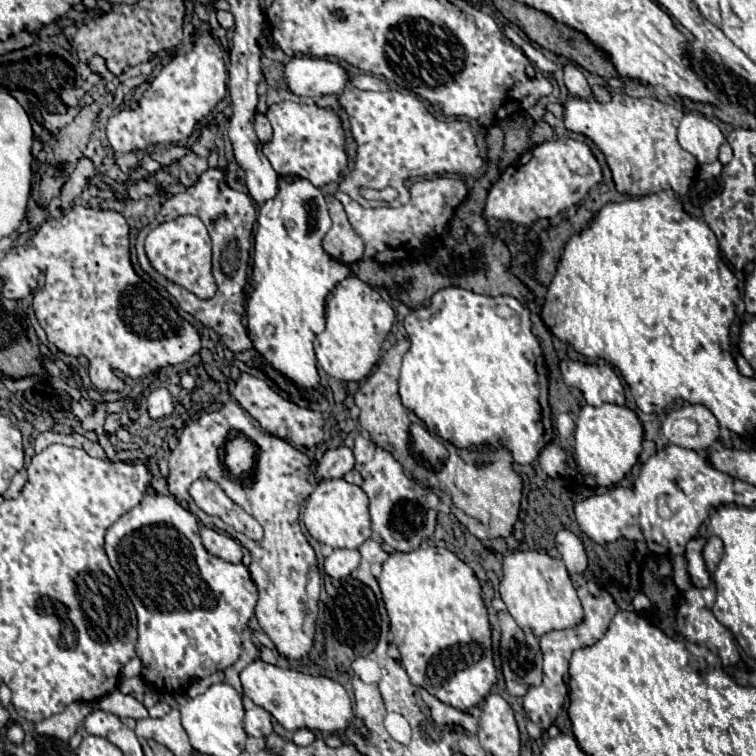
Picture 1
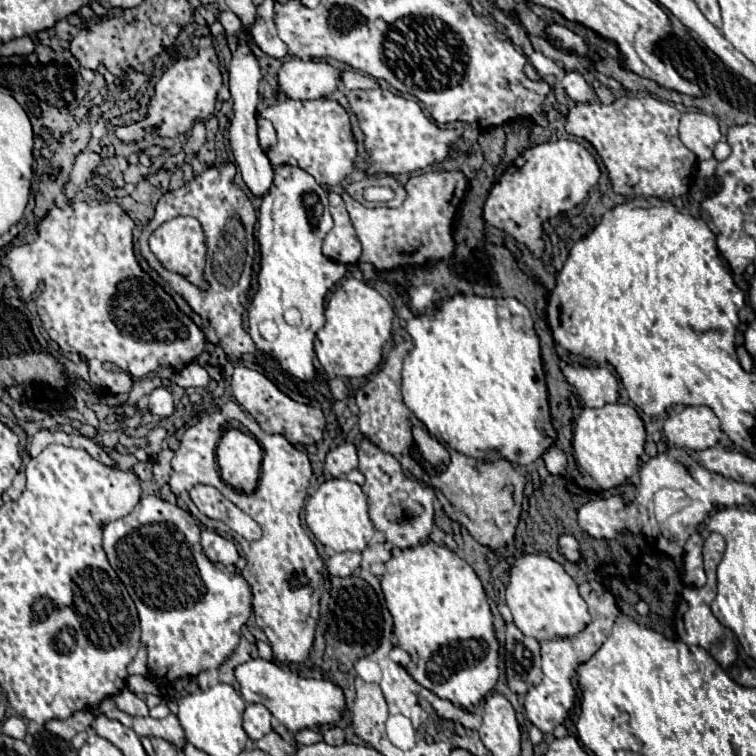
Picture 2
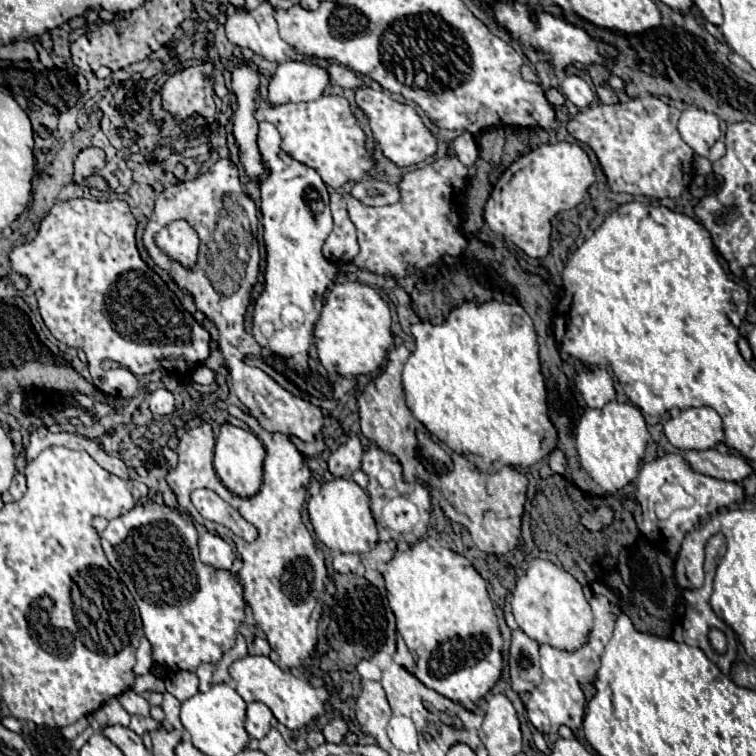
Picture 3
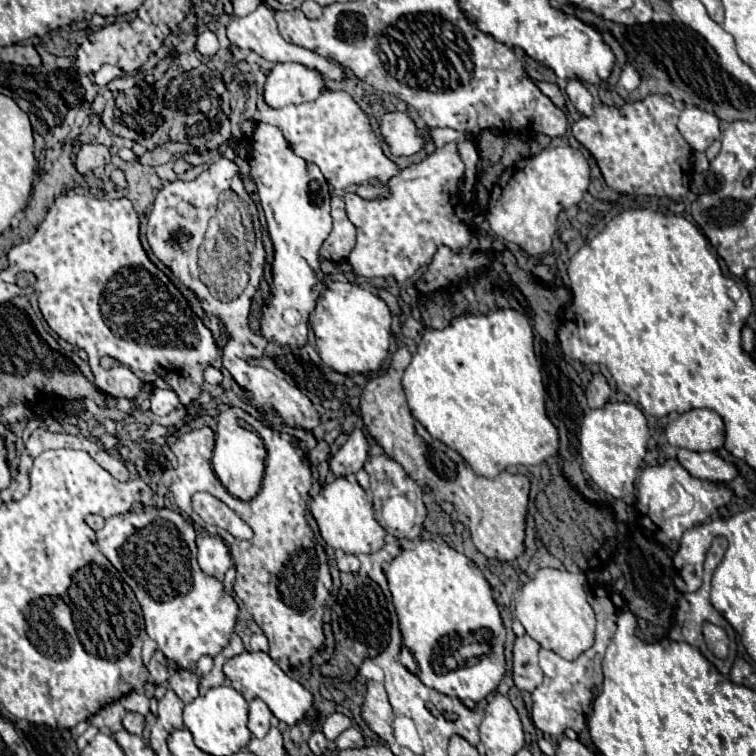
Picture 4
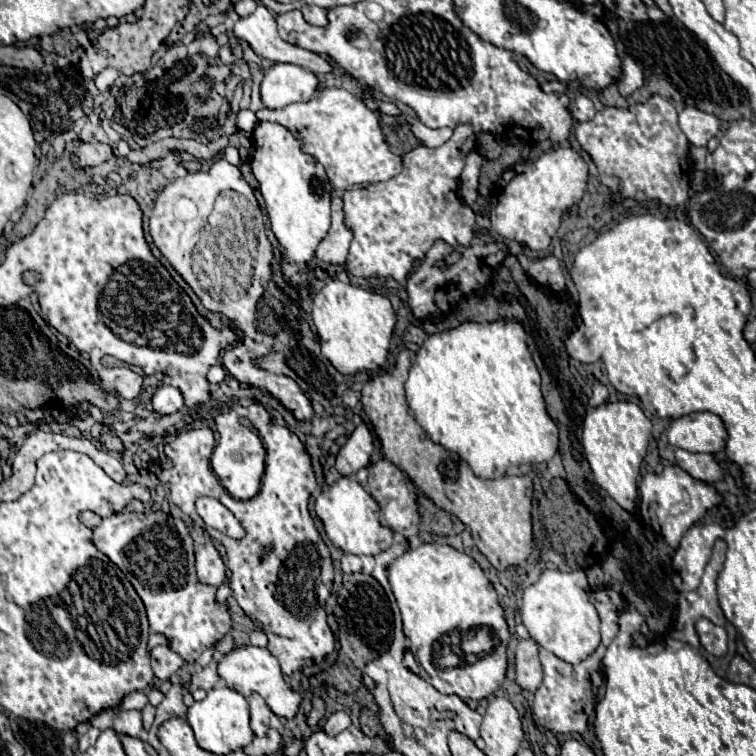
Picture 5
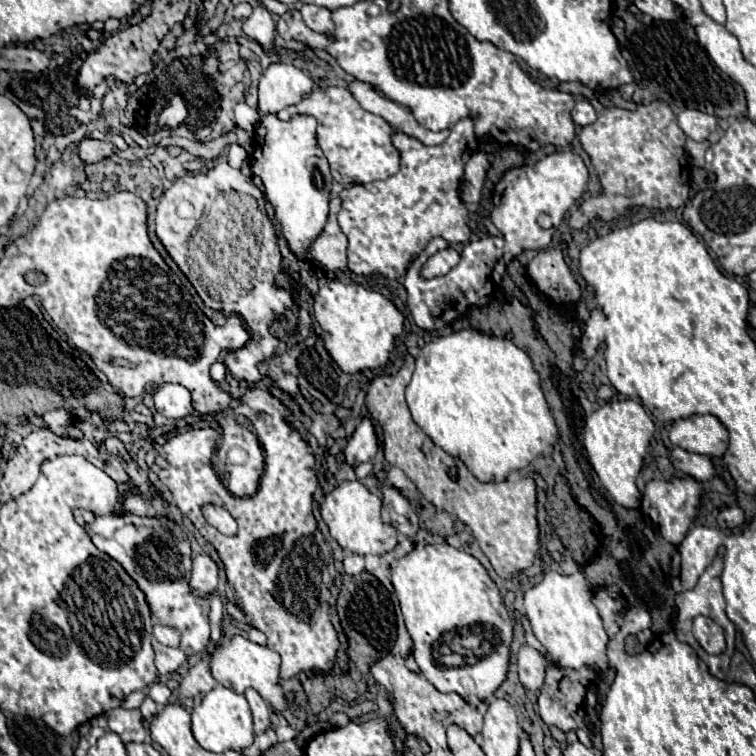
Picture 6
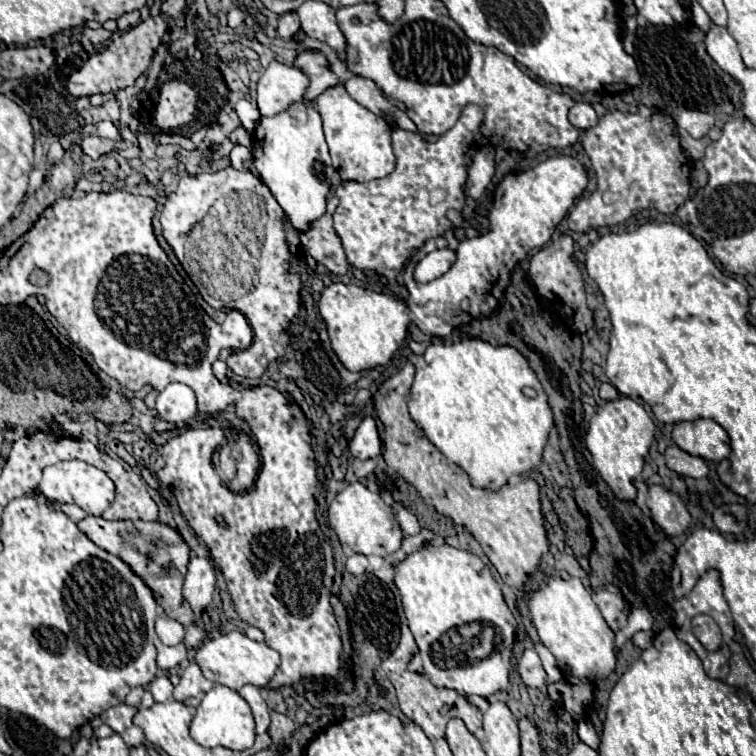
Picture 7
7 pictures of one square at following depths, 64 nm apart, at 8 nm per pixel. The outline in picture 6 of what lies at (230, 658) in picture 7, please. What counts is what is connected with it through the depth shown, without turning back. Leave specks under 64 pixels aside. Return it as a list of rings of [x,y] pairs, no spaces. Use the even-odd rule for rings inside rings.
[[[236,634],[228,642],[218,644],[206,658],[210,660],[212,678],[216,682],[220,682],[222,686],[226,686],[238,694],[244,694],[246,688],[254,688],[260,692],[260,696],[268,704],[272,704],[274,710],[284,710],[290,706],[290,702],[284,698],[284,692],[282,692],[280,682],[278,682],[278,670],[280,670],[280,654],[278,652],[274,652],[266,646],[254,644],[248,638]]]

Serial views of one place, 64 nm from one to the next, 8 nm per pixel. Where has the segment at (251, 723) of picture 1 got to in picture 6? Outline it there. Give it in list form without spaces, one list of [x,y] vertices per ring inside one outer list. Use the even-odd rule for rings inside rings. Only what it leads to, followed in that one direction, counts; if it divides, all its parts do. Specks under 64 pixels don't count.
[[[248,688],[248,692],[244,692],[250,708],[252,708],[252,716],[254,716],[254,732],[262,734],[268,726],[270,726],[270,718],[272,718],[272,708],[270,704],[252,688]]]

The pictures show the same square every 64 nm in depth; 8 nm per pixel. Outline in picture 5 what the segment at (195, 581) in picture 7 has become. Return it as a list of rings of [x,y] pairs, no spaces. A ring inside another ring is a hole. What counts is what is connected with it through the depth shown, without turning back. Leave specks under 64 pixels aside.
[[[212,542],[204,544],[196,552],[196,576],[200,584],[210,584],[210,586],[220,586],[224,580],[226,564],[220,556],[220,552],[214,548]]]

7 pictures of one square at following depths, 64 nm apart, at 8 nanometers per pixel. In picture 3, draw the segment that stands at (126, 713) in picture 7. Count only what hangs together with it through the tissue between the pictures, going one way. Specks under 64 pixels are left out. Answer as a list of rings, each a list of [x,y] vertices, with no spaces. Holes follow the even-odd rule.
[[[132,716],[130,718],[130,730],[134,730],[138,736],[142,736],[144,732],[150,732],[150,730],[156,730],[160,724],[154,720],[154,718],[144,718],[144,716]]]

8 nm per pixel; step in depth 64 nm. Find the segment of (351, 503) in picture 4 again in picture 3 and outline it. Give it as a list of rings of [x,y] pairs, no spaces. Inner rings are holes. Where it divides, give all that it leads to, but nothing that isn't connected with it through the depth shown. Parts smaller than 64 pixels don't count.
[[[336,478],[332,482],[326,482],[320,488],[320,492],[310,498],[308,514],[314,524],[316,536],[330,550],[366,554],[378,542],[378,528],[376,528],[376,522],[370,512],[370,498],[354,480]]]

